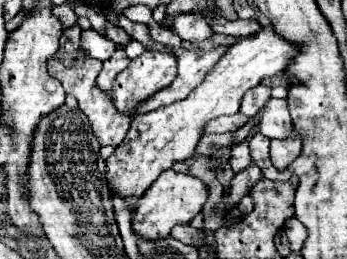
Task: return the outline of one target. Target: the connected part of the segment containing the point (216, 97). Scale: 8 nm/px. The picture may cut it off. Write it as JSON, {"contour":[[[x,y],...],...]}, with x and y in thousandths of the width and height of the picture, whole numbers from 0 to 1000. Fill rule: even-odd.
{"contour":[[[749,108],[738,139],[703,147],[663,178],[634,239],[622,239],[617,270],[594,286],[594,301],[542,378],[490,409],[467,409],[444,432],[386,448],[369,525],[346,564],[334,564],[329,595],[305,610],[317,741],[334,741],[346,764],[357,764],[363,795],[375,803],[386,772],[415,749],[432,703],[467,672],[467,656],[490,656],[507,625],[530,625],[559,595],[559,571],[582,525],[582,486],[594,486],[594,471],[646,440],[680,440],[703,355],[744,332],[761,301],[813,286],[853,201],[859,185],[813,154],[790,108]]]}

